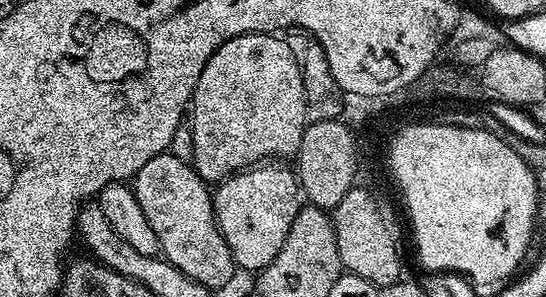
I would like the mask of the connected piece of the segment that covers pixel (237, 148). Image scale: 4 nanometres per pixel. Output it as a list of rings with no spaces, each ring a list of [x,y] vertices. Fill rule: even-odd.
[[[251,32],[245,36],[235,36],[212,55],[206,62],[206,66],[202,70],[202,74],[198,78],[198,86],[192,95],[192,103],[190,105],[190,119],[192,122],[192,137],[194,138],[194,158],[192,159],[192,167],[196,169],[197,174],[205,180],[205,182],[219,182],[225,180],[227,176],[233,176],[236,172],[241,171],[249,166],[255,166],[261,162],[271,161],[273,158],[292,158],[295,157],[296,151],[300,149],[302,142],[302,134],[308,119],[308,103],[304,97],[304,87],[302,86],[302,74],[298,62],[294,58],[294,54],[290,50],[287,39],[281,38],[279,35],[269,34],[267,32]]]

